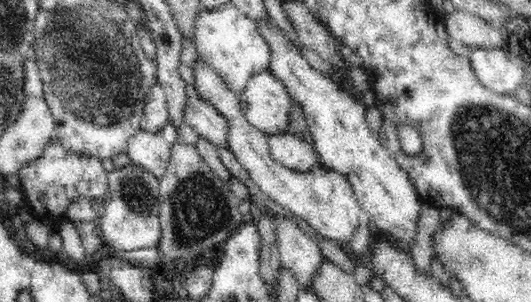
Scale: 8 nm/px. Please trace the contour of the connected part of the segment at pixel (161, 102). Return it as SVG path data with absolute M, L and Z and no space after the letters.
M158 80L151 84L151 89L146 95L144 113L141 117L141 130L155 132L165 126L169 118L169 101L165 89Z

